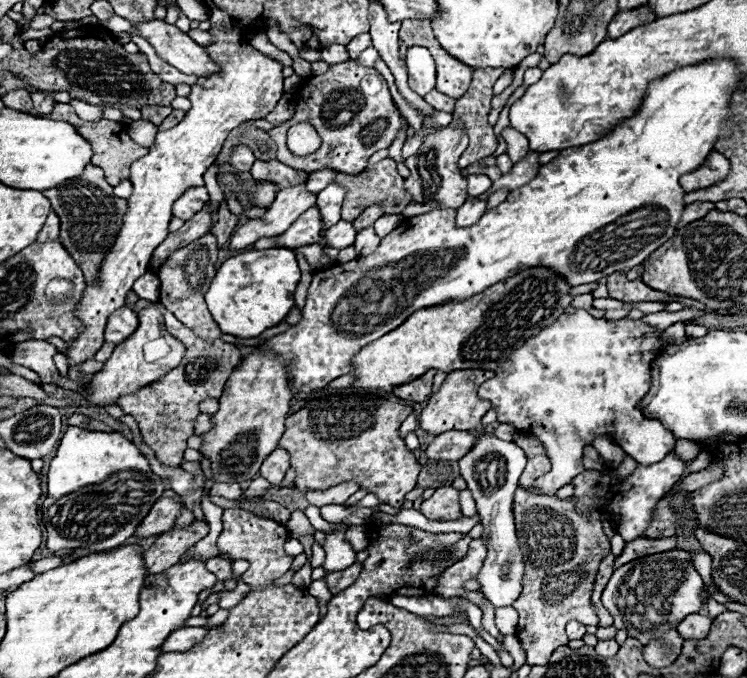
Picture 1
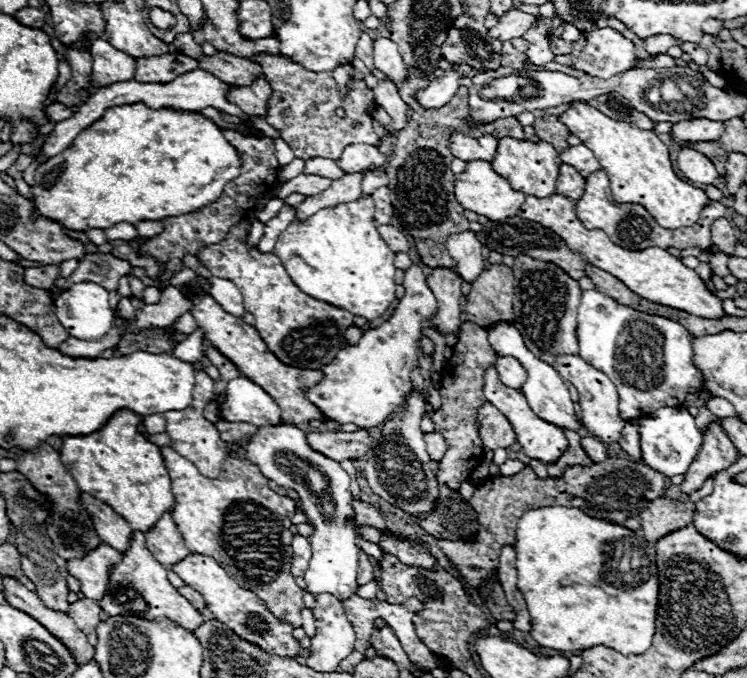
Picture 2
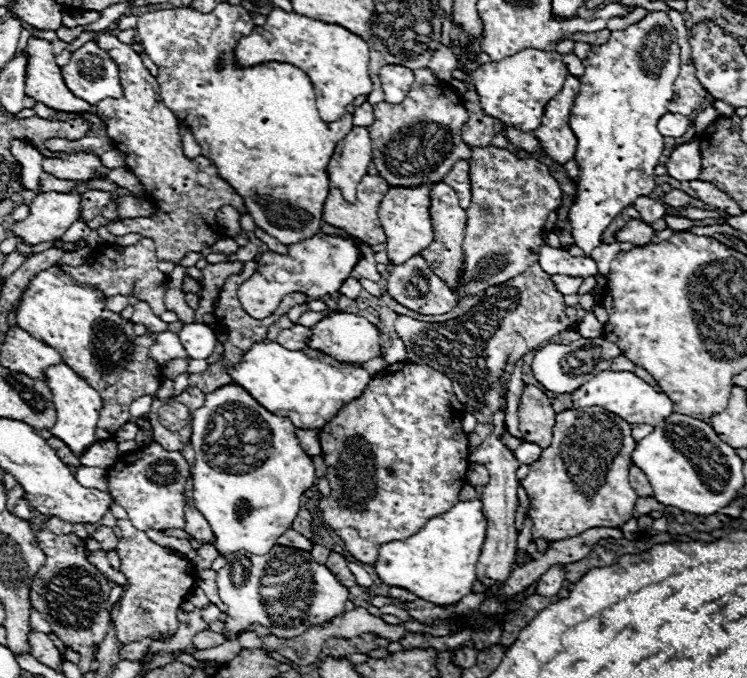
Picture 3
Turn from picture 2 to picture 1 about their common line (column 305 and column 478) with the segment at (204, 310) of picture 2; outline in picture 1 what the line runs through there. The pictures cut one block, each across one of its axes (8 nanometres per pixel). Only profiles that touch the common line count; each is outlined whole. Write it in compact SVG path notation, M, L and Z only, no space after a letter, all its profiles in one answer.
M454 370L450 372L444 384L440 386L440 390L430 396L428 406L422 410L420 420L418 420L420 428L432 436L448 432L448 430L474 430L480 424L482 416L492 408L488 400L478 398L480 384L492 376L494 376L492 370Z

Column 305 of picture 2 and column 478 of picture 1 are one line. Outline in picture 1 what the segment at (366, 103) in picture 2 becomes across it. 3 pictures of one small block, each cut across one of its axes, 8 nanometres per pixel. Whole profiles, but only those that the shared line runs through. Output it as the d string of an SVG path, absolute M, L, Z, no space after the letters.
M478 68L474 70L474 76L472 76L472 84L470 88L466 90L464 96L460 96L460 100L456 102L456 108L454 108L454 122L460 124L466 132L468 132L468 138L470 138L470 144L466 148L466 152L460 156L458 160L458 168L466 168L474 162L478 162L480 158L486 158L490 154L494 154L496 150L496 134L492 132L492 126L488 124L488 112L490 112L490 98L494 96L492 94L492 86L494 82L506 72L506 68Z

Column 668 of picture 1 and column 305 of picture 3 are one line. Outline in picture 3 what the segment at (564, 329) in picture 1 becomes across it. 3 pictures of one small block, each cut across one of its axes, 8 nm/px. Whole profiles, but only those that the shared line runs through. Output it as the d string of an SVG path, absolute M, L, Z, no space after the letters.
M296 430L298 438L300 438L300 446L306 450L308 456L320 456L320 442L318 442L318 430Z

